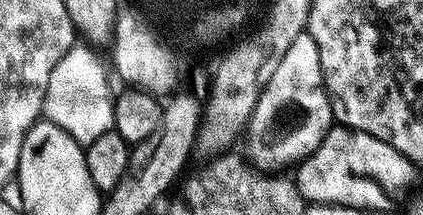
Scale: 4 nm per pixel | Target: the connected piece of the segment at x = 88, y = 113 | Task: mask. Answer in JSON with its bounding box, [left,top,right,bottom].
[43,45,114,145]

